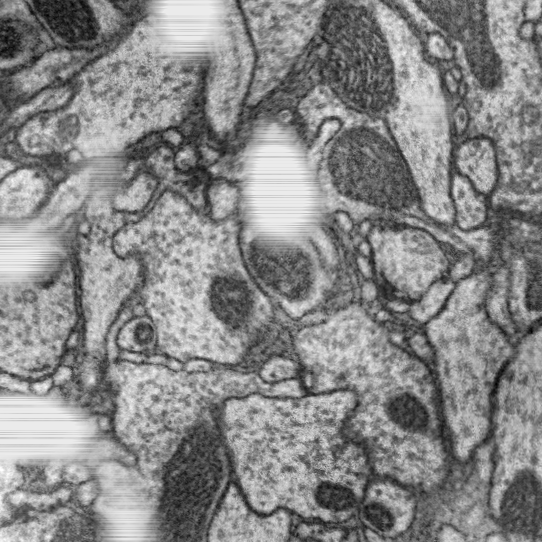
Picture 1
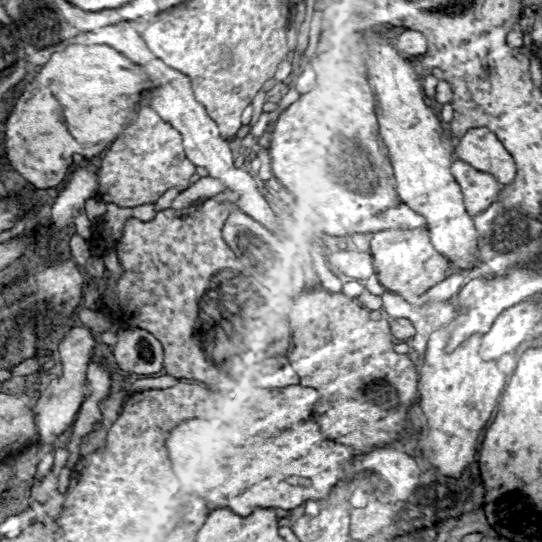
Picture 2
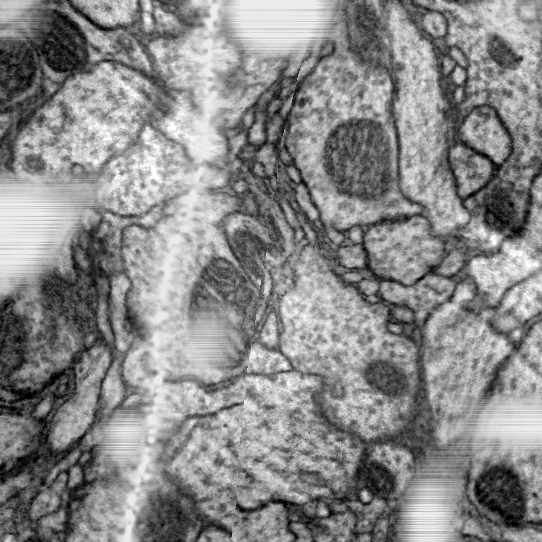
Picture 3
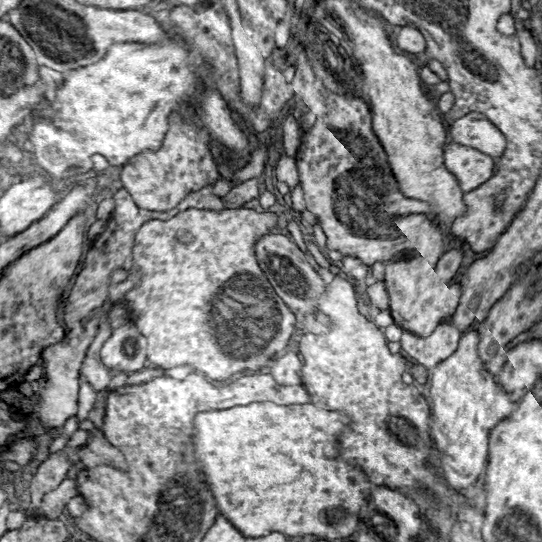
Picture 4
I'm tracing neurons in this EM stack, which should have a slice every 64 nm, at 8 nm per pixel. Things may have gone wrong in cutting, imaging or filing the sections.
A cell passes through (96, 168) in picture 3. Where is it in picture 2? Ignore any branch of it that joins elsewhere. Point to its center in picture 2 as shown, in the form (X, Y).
(81, 101)

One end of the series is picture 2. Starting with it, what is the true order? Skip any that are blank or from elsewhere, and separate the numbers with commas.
2, 3, 4, 1

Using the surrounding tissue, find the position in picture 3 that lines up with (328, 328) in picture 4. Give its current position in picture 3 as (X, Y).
(302, 289)

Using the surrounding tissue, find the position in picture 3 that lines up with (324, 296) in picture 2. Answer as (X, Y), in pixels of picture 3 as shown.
(317, 283)

